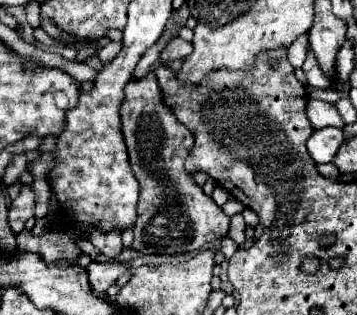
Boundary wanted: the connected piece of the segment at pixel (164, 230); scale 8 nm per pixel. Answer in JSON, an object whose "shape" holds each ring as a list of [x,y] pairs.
{"shape":[[[153,72],[125,86],[121,122],[129,164],[141,184],[137,222],[133,226],[133,248],[141,254],[181,254],[197,250],[213,238],[223,238],[227,234],[225,212],[195,184],[193,174],[185,170],[185,158],[195,138],[187,126],[177,122],[175,114],[165,104]]]}

